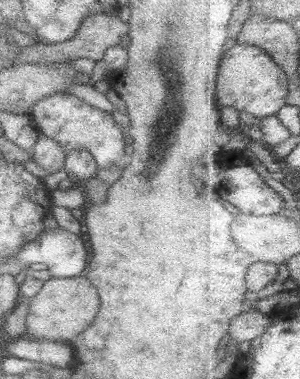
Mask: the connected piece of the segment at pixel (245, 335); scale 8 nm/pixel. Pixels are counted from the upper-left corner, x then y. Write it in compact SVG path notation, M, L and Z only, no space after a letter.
M246 309L231 321L229 335L237 343L245 343L245 341L252 343L264 335L270 326L271 317L269 314Z

